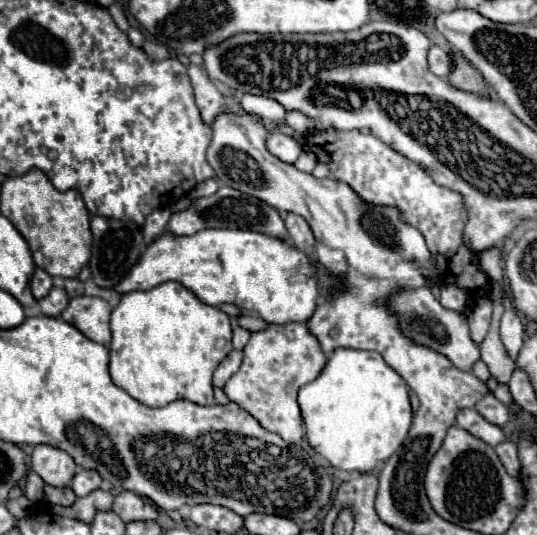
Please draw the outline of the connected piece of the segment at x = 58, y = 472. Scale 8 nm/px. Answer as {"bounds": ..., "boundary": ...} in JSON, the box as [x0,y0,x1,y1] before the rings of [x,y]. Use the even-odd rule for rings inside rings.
{"bounds":[31,445,77,487],"boundary":[[[35,445],[31,453],[31,471],[51,487],[67,487],[75,477],[77,465],[69,453],[57,447]]]}

